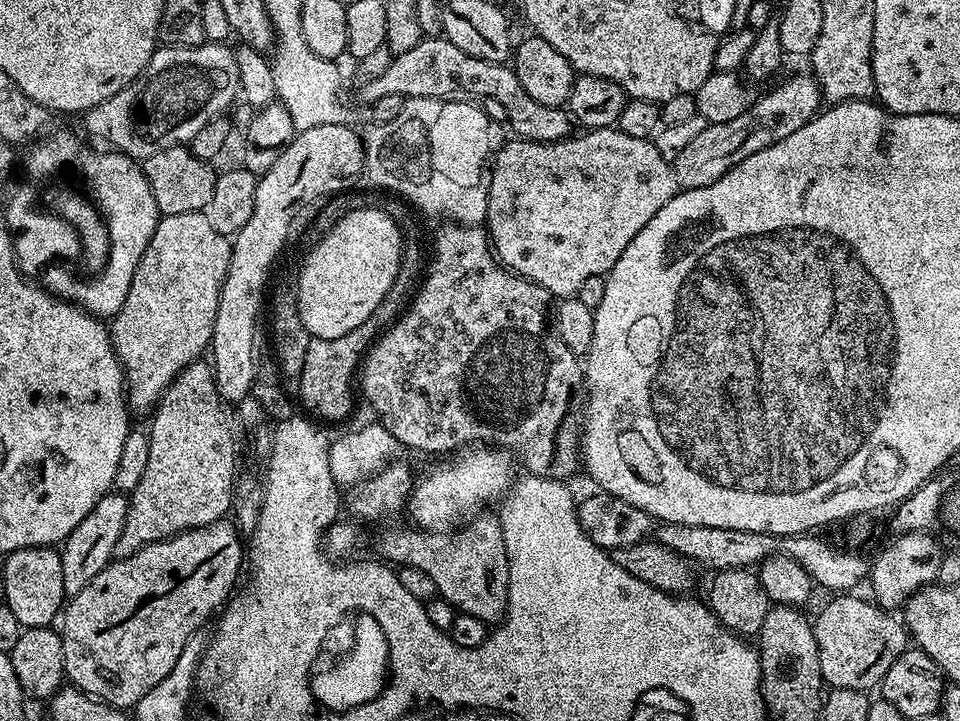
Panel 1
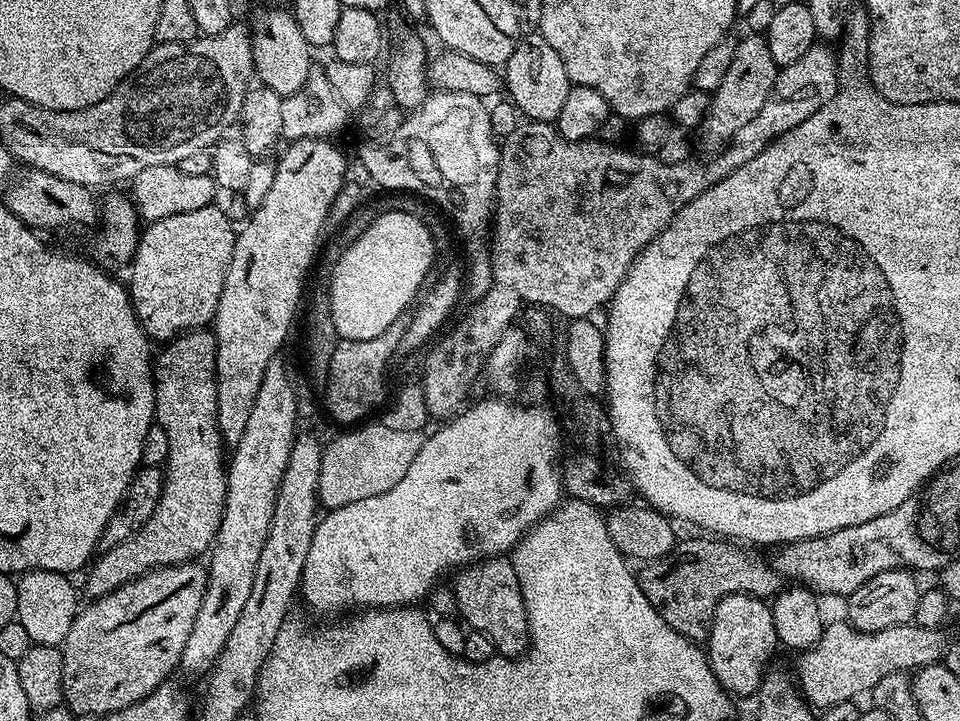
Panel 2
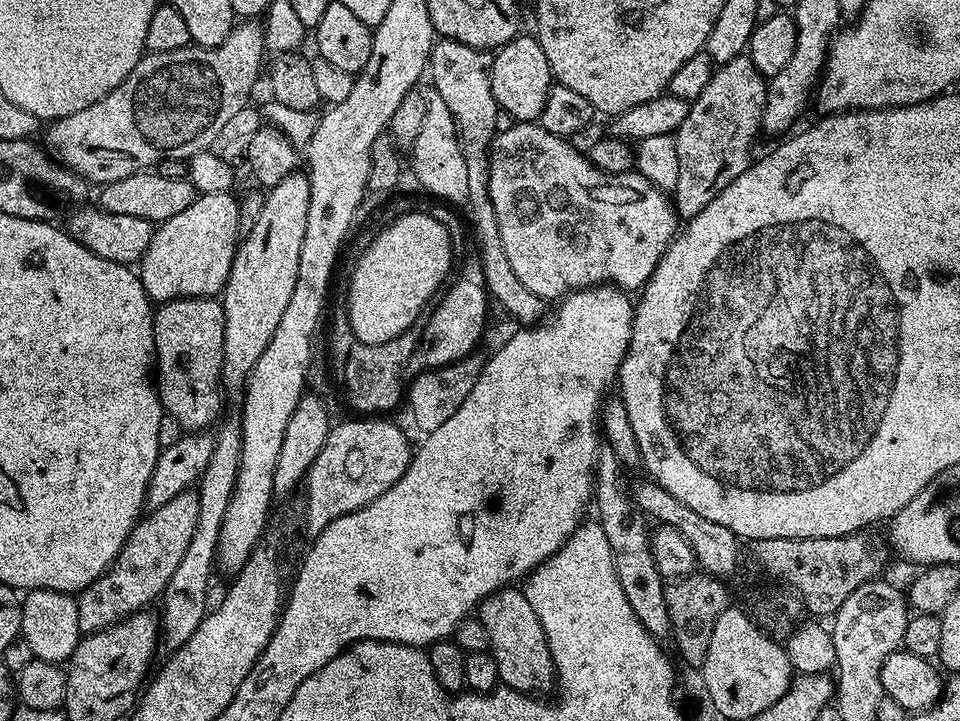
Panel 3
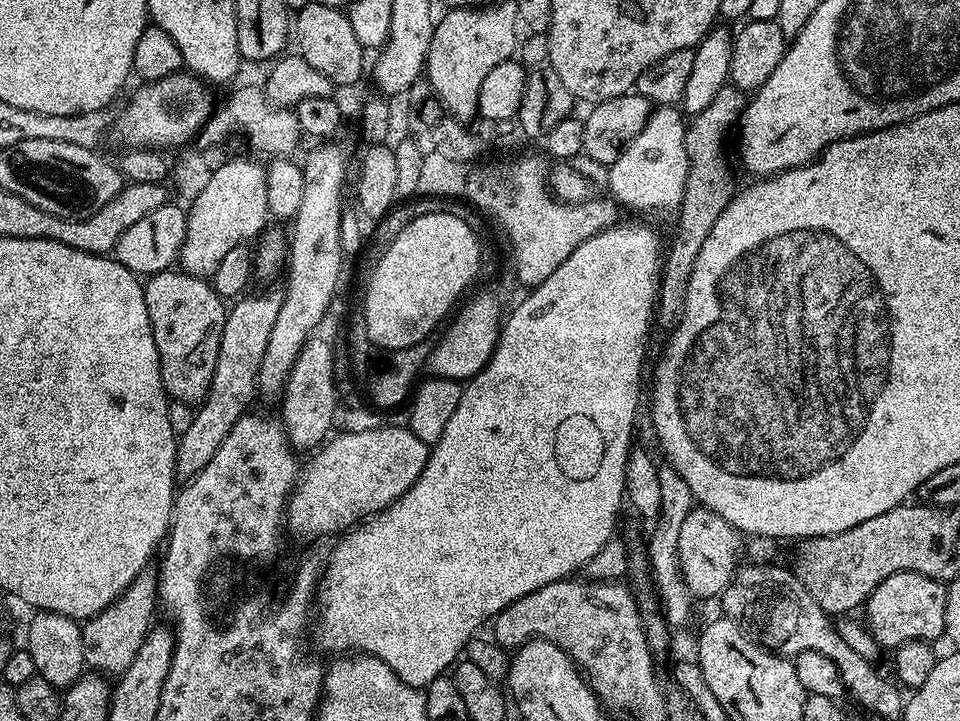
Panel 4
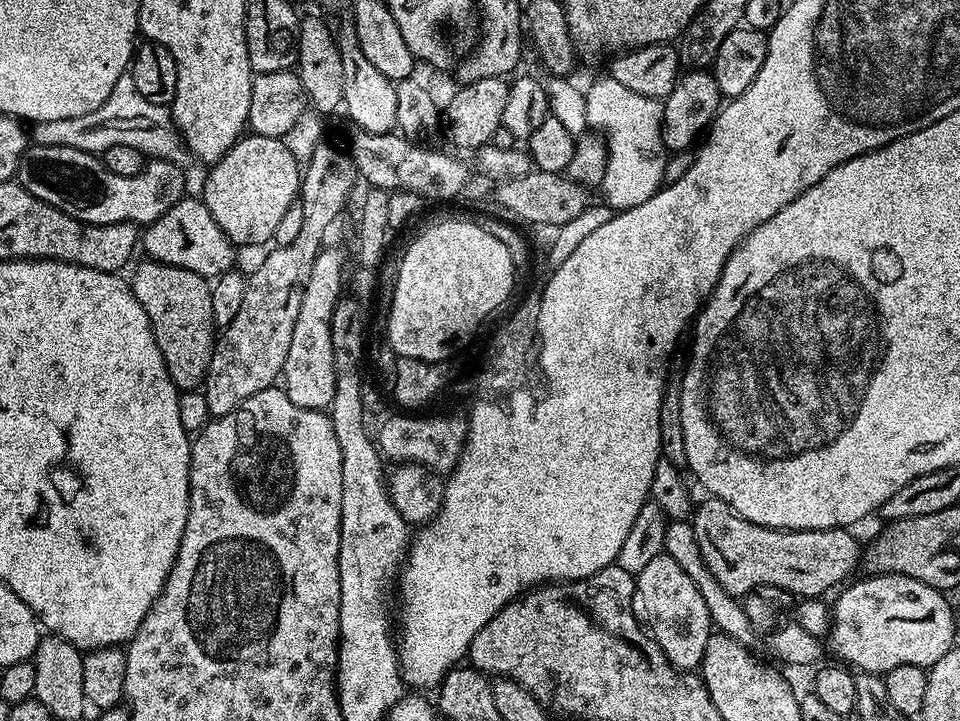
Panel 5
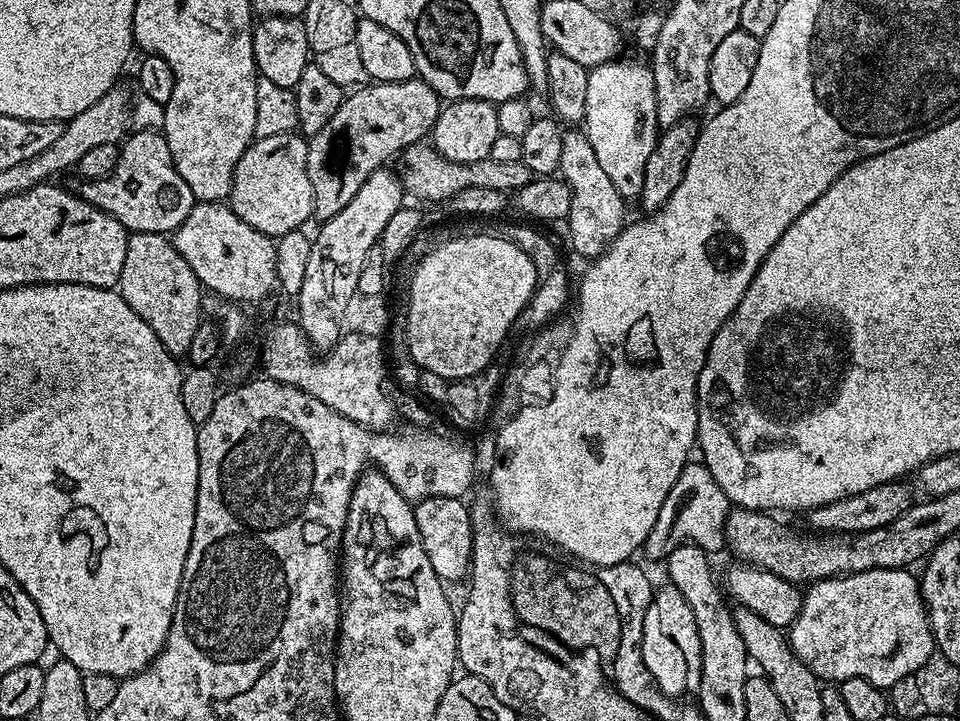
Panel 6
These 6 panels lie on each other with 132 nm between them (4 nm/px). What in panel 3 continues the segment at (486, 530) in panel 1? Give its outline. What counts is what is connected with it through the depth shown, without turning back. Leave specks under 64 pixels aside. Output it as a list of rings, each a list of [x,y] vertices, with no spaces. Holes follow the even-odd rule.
[[[514,586],[500,589],[480,603],[478,619],[486,626],[488,651],[498,666],[500,684],[516,692],[529,694],[548,694],[556,684],[556,667],[542,630],[538,614],[526,601],[521,589]]]

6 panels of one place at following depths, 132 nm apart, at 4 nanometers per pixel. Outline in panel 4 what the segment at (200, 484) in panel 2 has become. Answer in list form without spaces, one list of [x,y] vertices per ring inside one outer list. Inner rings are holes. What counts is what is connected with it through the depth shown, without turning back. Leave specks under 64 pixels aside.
[[[183,270],[156,272],[147,277],[143,285],[146,310],[150,314],[150,326],[160,355],[160,373],[164,388],[172,400],[180,400],[193,406],[199,405],[212,389],[214,366],[218,362],[218,346],[228,317],[225,297],[218,295],[205,277],[192,276]],[[145,570],[134,578],[134,582],[106,610],[83,621],[84,662],[93,673],[119,674],[134,662],[142,642],[154,627],[152,615],[158,612],[158,576],[155,571]]]

